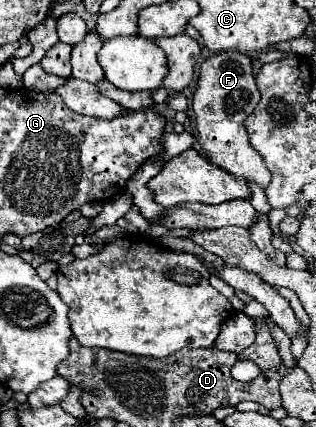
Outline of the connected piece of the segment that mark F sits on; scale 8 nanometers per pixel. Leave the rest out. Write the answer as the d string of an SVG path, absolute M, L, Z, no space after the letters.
M221 51L201 65L197 91L193 95L193 111L197 123L197 141L209 163L245 181L255 181L261 189L271 183L271 173L263 157L249 145L245 119L255 111L261 95L255 83L251 59L237 51Z

